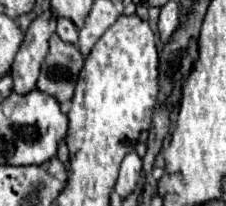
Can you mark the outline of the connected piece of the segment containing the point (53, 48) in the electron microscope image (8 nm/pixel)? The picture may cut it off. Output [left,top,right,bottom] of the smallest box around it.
[36,33,84,105]

